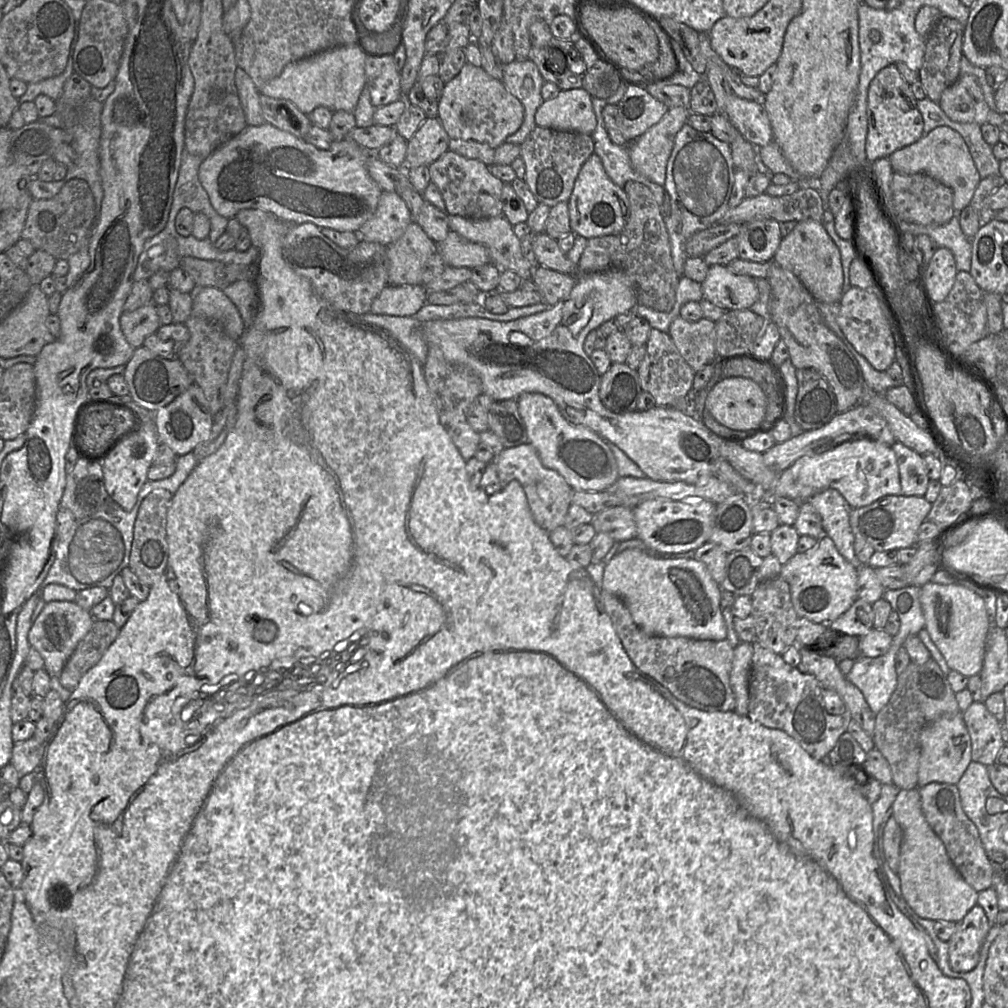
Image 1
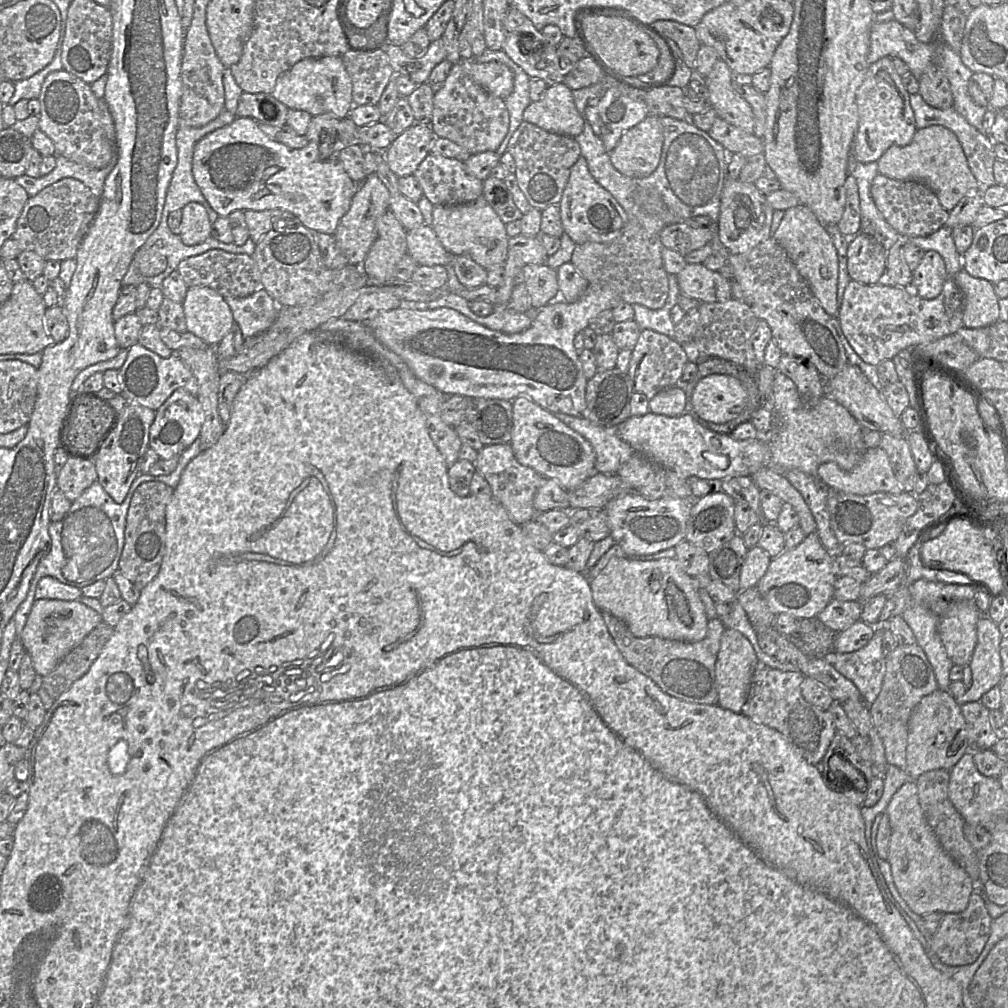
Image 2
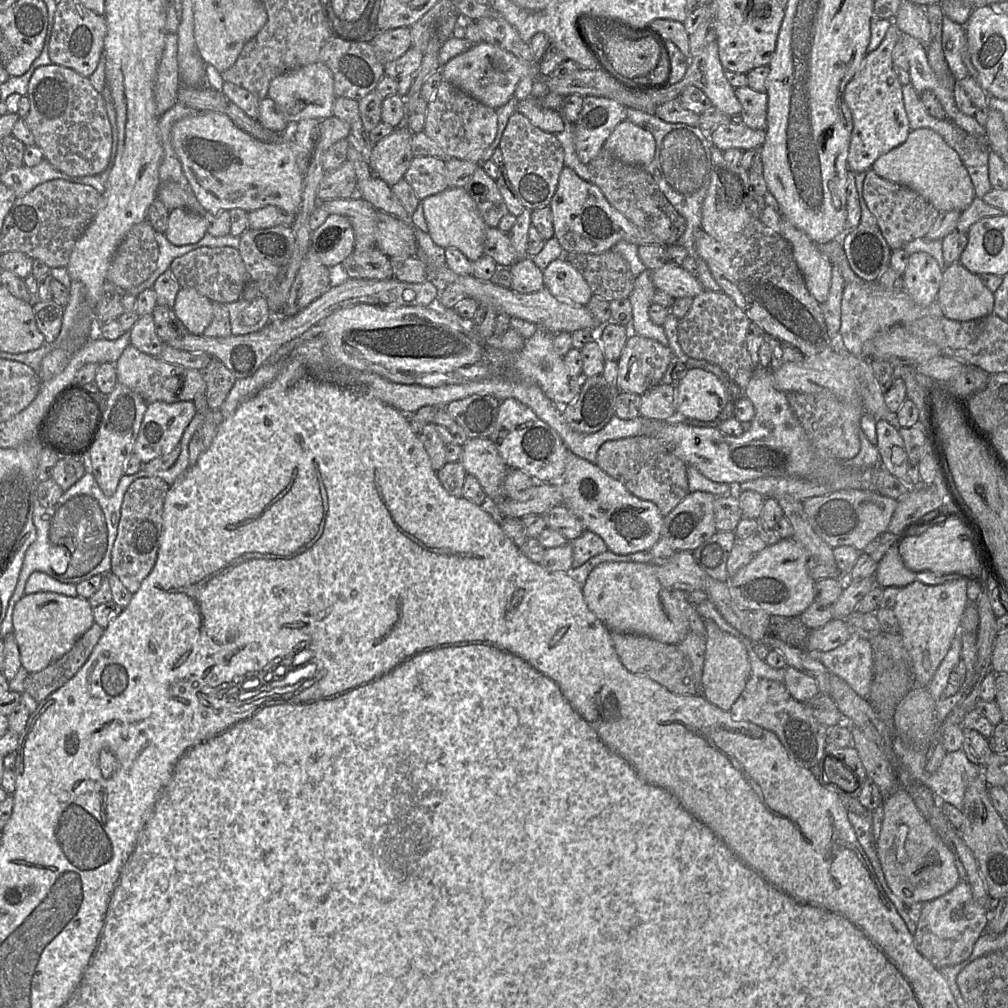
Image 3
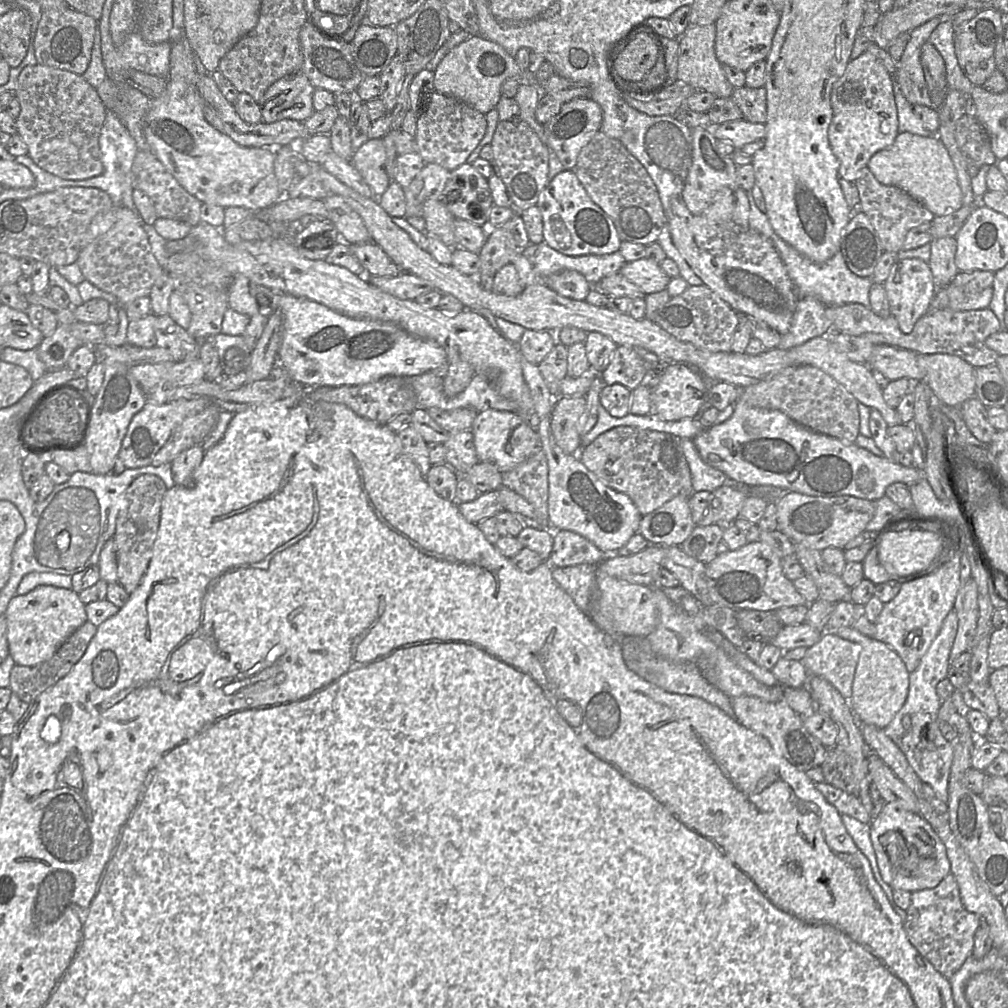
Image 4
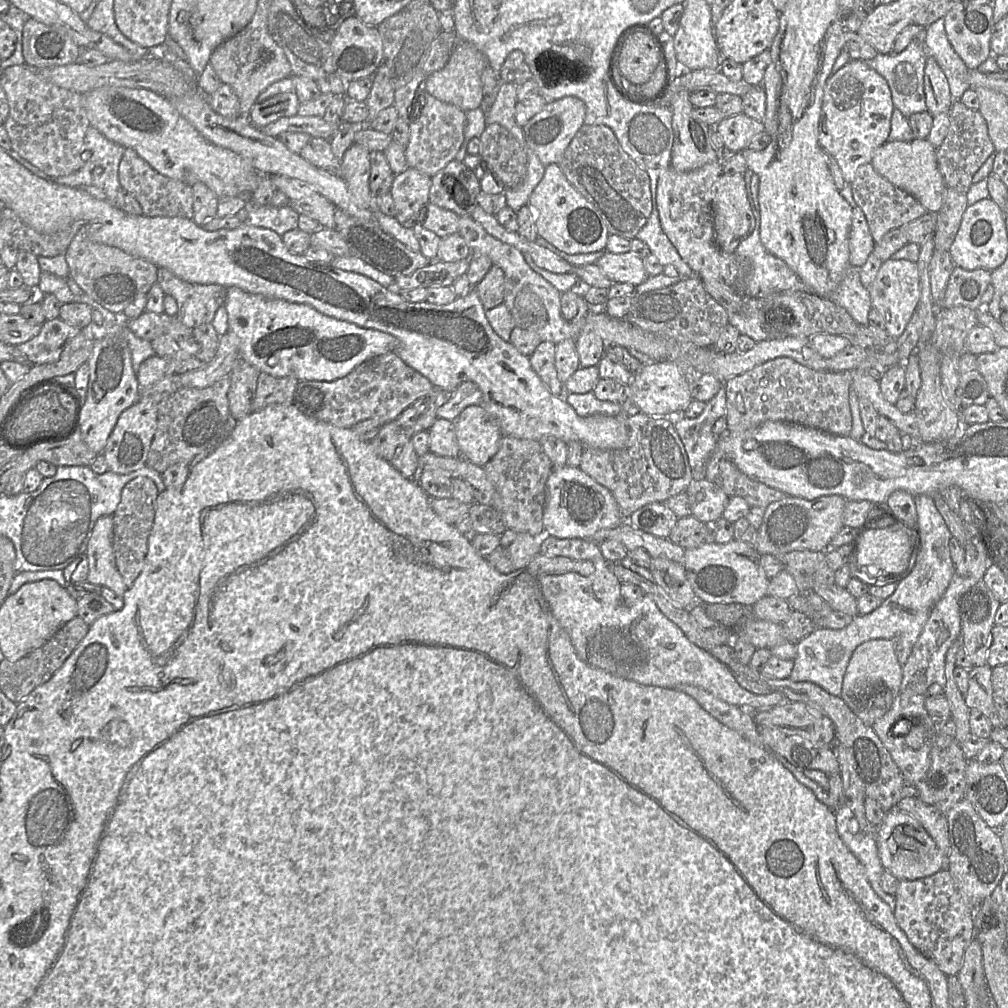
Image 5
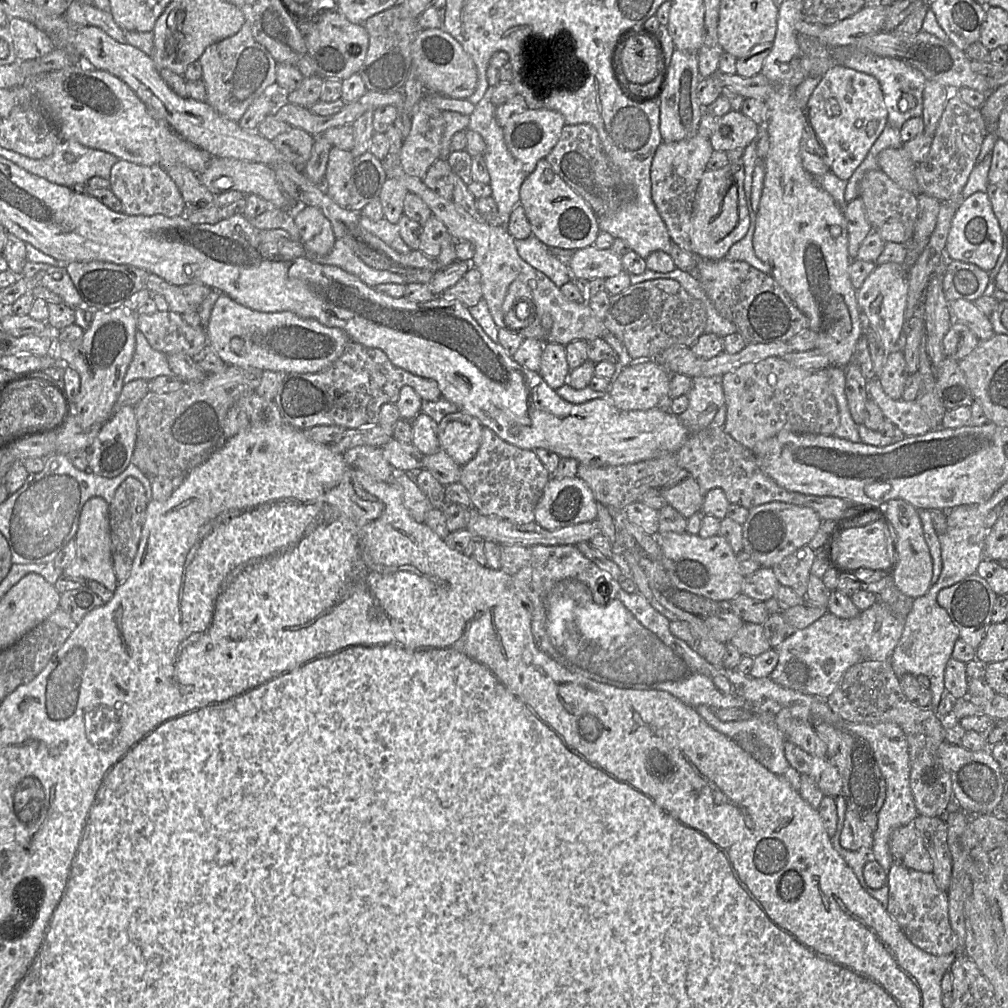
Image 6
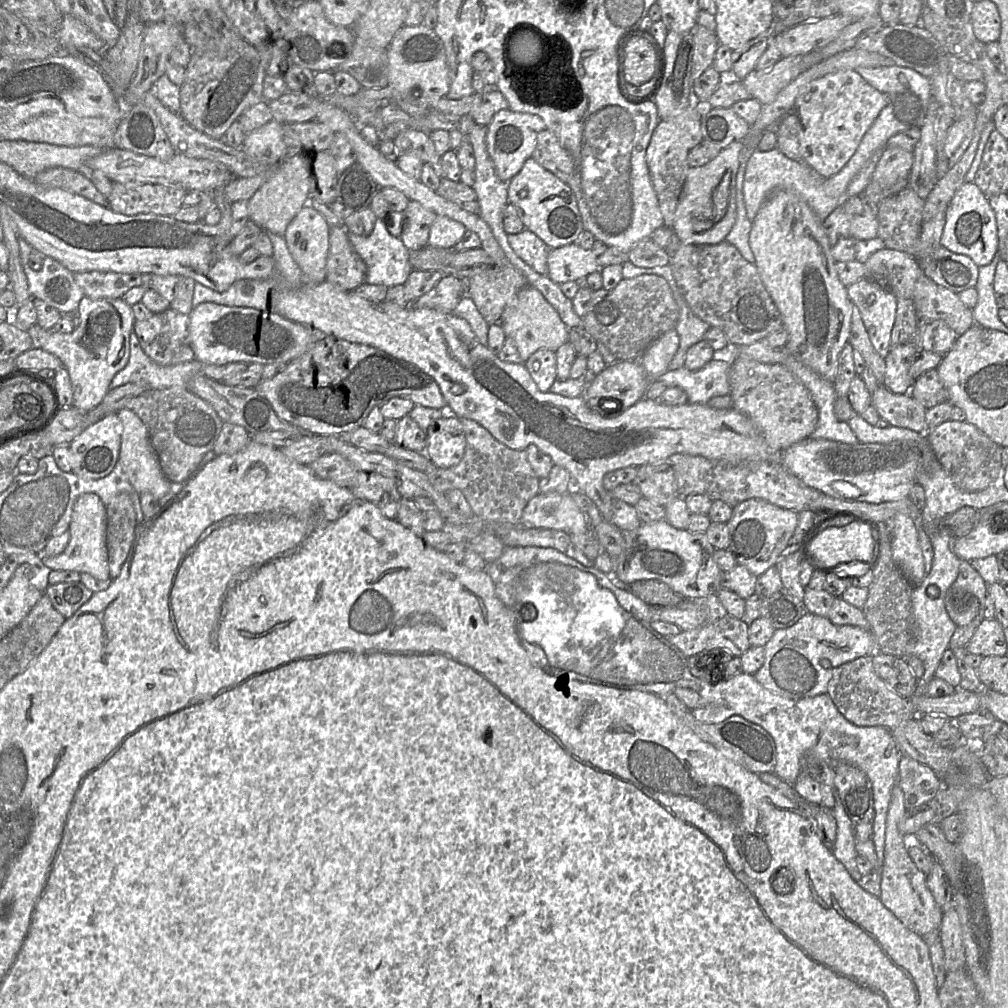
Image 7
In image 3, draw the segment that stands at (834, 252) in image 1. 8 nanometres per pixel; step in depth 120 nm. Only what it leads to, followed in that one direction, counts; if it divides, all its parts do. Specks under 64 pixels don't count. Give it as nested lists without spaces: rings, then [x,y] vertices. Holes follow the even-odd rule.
[[[783,217],[781,219],[781,235],[792,248],[795,262],[808,291],[819,304],[824,303],[830,290],[832,263],[820,251],[816,243]]]

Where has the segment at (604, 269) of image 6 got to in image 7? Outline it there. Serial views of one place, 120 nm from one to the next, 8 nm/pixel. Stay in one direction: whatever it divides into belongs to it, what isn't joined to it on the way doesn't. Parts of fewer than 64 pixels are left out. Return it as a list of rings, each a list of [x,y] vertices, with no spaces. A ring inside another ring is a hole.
[[[575,243],[550,250],[547,258],[548,277],[557,284],[577,281],[601,270],[597,257]]]

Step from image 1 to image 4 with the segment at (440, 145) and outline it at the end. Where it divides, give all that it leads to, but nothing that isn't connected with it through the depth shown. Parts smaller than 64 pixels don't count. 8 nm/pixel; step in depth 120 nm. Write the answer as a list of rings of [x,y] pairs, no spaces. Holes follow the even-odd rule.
[[[385,136],[369,138],[354,151],[350,160],[377,198],[386,191],[392,182],[385,170],[388,154],[395,160],[397,152]]]

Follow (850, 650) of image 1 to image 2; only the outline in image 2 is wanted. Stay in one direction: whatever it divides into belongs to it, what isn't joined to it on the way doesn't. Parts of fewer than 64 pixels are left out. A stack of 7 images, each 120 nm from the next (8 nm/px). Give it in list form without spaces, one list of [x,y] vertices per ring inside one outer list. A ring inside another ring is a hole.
[[[800,619],[797,633],[792,642],[808,657],[824,658],[835,652],[834,644],[837,633],[819,619]]]

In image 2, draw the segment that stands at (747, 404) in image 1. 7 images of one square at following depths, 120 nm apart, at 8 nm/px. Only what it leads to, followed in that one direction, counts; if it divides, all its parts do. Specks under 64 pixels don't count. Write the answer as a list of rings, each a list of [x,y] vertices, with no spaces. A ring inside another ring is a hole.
[[[714,374],[694,381],[692,405],[703,420],[716,424],[727,423],[746,406],[748,391],[735,377]]]

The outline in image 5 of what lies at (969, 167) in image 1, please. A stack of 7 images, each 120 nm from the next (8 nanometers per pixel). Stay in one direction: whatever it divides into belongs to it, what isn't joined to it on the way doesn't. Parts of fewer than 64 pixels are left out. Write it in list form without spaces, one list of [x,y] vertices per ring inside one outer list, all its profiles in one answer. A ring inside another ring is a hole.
[[[927,139],[886,142],[876,149],[871,164],[877,173],[913,196],[928,212],[938,212],[947,187],[938,169],[936,150]]]

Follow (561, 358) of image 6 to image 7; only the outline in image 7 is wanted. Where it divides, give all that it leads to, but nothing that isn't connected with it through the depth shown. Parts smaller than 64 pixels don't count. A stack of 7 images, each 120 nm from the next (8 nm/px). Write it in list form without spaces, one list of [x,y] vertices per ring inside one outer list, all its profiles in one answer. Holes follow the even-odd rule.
[[[541,348],[533,353],[525,362],[525,366],[543,392],[550,392],[557,380],[557,356],[550,349]]]

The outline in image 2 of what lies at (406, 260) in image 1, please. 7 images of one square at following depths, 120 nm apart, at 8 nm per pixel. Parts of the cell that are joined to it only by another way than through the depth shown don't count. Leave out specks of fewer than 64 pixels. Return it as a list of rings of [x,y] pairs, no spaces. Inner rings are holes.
[[[387,211],[377,221],[378,236],[361,264],[363,271],[375,283],[394,280],[396,266],[407,254],[407,230]]]

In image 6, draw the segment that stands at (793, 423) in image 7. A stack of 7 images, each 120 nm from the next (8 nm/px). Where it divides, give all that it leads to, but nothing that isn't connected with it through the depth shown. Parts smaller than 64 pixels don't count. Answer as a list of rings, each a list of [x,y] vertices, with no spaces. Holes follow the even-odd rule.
[[[767,357],[724,374],[722,386],[727,410],[723,430],[749,450],[782,431],[833,435],[840,423],[827,369],[806,370],[783,358]]]

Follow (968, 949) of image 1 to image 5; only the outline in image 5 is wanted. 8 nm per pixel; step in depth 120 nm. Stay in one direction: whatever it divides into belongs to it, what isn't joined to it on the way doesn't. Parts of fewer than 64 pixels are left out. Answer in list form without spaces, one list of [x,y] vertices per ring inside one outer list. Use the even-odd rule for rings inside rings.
[[[945,868],[934,875],[917,880],[900,880],[895,900],[895,918],[913,946],[947,976],[957,976],[963,966],[965,951],[974,939],[974,911],[964,902],[949,870]]]

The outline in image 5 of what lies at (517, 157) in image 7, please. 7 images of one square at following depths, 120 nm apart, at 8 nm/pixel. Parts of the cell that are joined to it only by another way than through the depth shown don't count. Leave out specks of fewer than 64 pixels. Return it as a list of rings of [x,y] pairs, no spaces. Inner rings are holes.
[[[572,96],[548,102],[523,127],[525,143],[544,166],[558,164],[569,143],[584,125],[586,108],[580,99]]]

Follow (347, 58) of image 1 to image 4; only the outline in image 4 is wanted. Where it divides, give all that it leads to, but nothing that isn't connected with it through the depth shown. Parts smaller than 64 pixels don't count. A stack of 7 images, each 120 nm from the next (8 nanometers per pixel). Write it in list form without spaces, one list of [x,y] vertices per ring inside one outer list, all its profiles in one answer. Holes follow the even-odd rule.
[[[300,71],[278,79],[265,91],[258,101],[261,107],[262,122],[273,123],[283,119],[304,121],[315,111],[313,107],[313,93],[315,87]]]

